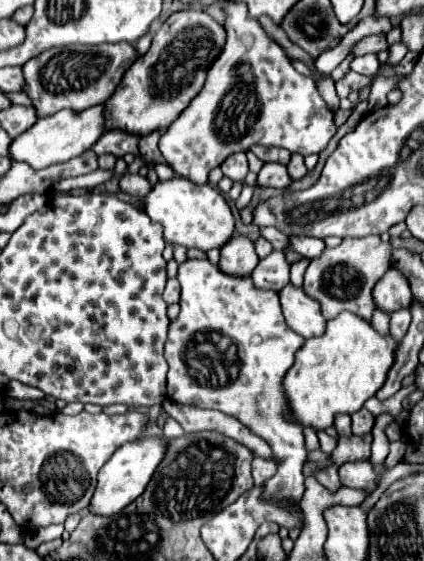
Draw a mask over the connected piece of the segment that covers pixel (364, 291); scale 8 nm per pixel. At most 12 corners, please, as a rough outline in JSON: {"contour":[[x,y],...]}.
{"contour":[[379,235],[347,237],[311,259],[303,291],[325,319],[371,321],[391,267]]}

